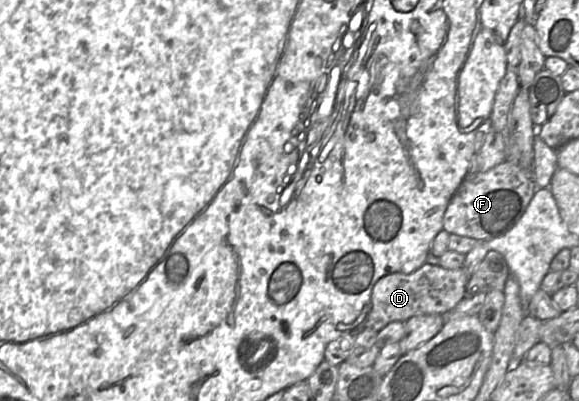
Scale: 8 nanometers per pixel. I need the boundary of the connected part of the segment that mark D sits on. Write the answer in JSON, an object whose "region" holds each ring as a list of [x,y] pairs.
{"region":[[[424,263],[410,274],[401,272],[388,274],[375,283],[371,295],[370,311],[363,325],[359,327],[380,331],[393,321],[406,322],[416,315],[449,313],[464,298],[468,279],[463,267],[445,269],[428,263]]]}

